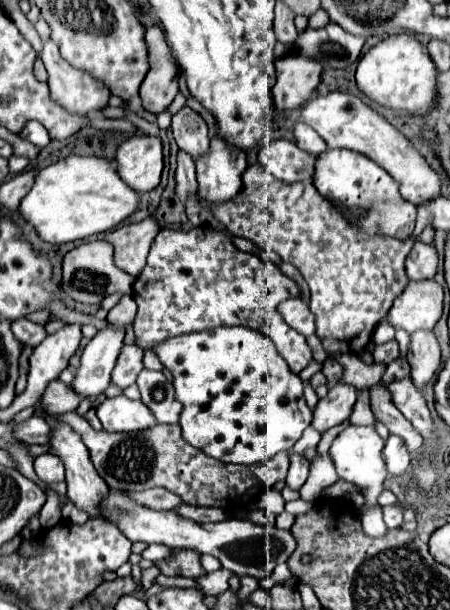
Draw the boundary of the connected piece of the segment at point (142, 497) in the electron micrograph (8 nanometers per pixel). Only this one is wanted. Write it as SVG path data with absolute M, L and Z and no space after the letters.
M150 488L150 490L142 490L142 492L130 492L130 496L138 504L144 504L152 510L174 510L180 504L184 504L180 496L174 496L166 488Z

